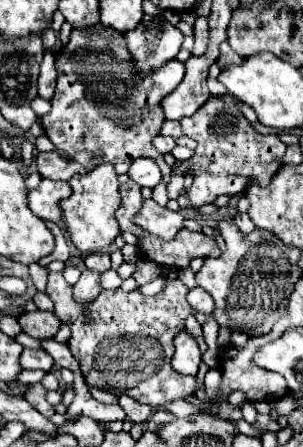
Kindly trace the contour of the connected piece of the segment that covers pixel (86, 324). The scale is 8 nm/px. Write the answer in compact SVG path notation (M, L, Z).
M49 272L49 282L47 282L47 296L55 304L55 314L61 322L69 324L71 328L71 340L69 340L69 350L73 358L79 362L81 372L85 376L85 382L89 386L109 390L115 396L127 394L135 398L141 404L149 406L163 406L167 402L179 400L179 398L189 398L197 390L197 378L195 376L185 376L179 374L171 368L171 354L173 354L173 336L185 326L185 318L193 312L189 302L187 302L187 292L189 288L181 284L177 278L169 278L165 288L157 296L143 296L137 288L131 292L125 292L121 288L117 290L101 290L95 300L89 304L81 304L75 300L73 290L65 282L61 272Z

